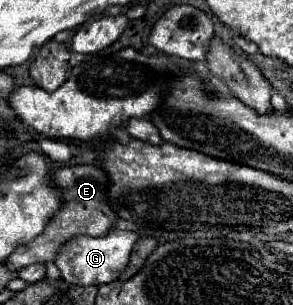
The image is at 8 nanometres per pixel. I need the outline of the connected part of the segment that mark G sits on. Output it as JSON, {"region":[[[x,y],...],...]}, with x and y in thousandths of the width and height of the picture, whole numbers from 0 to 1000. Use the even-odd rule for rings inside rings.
{"region":[[[379,754],[379,767],[345,780],[263,774],[215,807],[215,820],[188,846],[188,866],[208,885],[222,925],[270,931],[270,938],[372,931],[399,918],[406,898],[440,872],[440,839],[474,780],[481,780],[481,761],[433,761],[433,754]]]}

